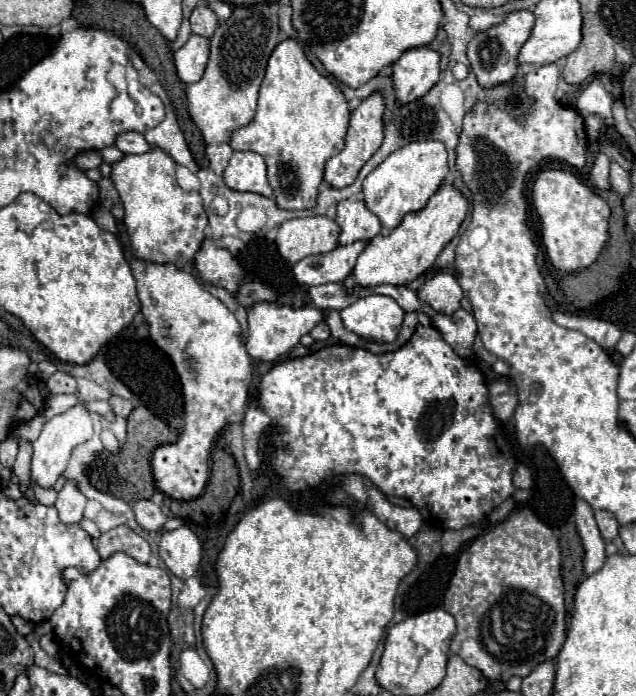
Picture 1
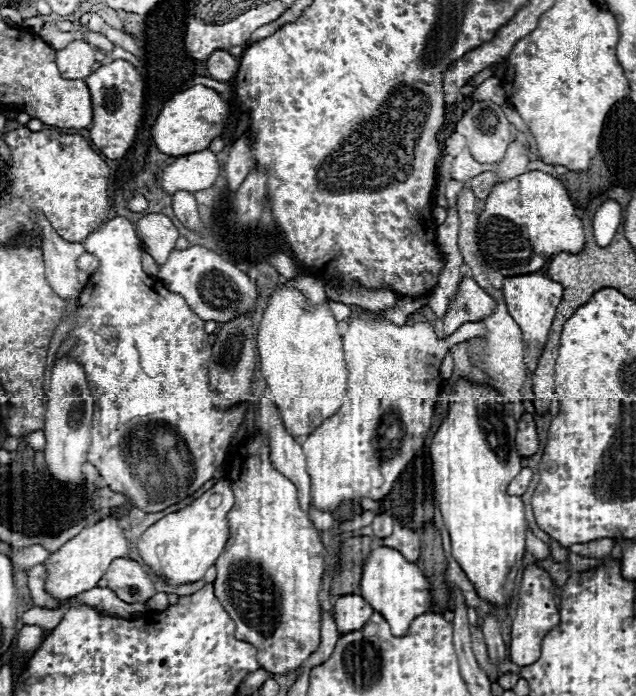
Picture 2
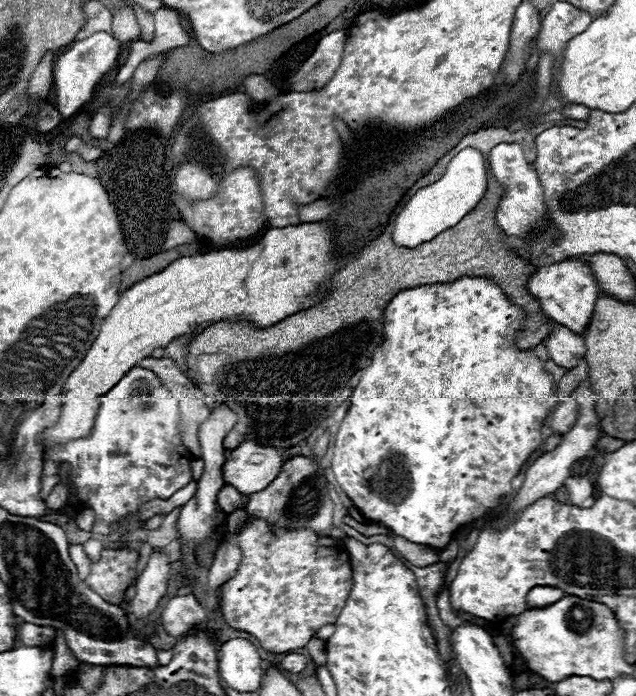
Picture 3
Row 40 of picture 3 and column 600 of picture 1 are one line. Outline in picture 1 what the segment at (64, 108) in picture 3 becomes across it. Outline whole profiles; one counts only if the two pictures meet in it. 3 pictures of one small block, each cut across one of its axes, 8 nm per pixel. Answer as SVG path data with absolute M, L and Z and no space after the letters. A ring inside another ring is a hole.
M594 76L588 86L584 88L584 92L580 94L576 108L582 116L598 116L602 118L606 124L612 124L612 104L614 104L614 96L604 88L604 84L600 82L598 76Z

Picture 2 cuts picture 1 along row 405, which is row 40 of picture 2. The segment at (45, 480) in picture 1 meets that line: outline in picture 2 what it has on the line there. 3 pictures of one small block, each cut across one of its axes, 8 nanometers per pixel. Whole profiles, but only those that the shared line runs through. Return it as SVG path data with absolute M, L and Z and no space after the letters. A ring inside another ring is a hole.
M76 40L68 44L64 50L56 52L56 62L62 78L68 80L86 78L88 74L92 74L92 66L96 62L94 48L84 40Z

